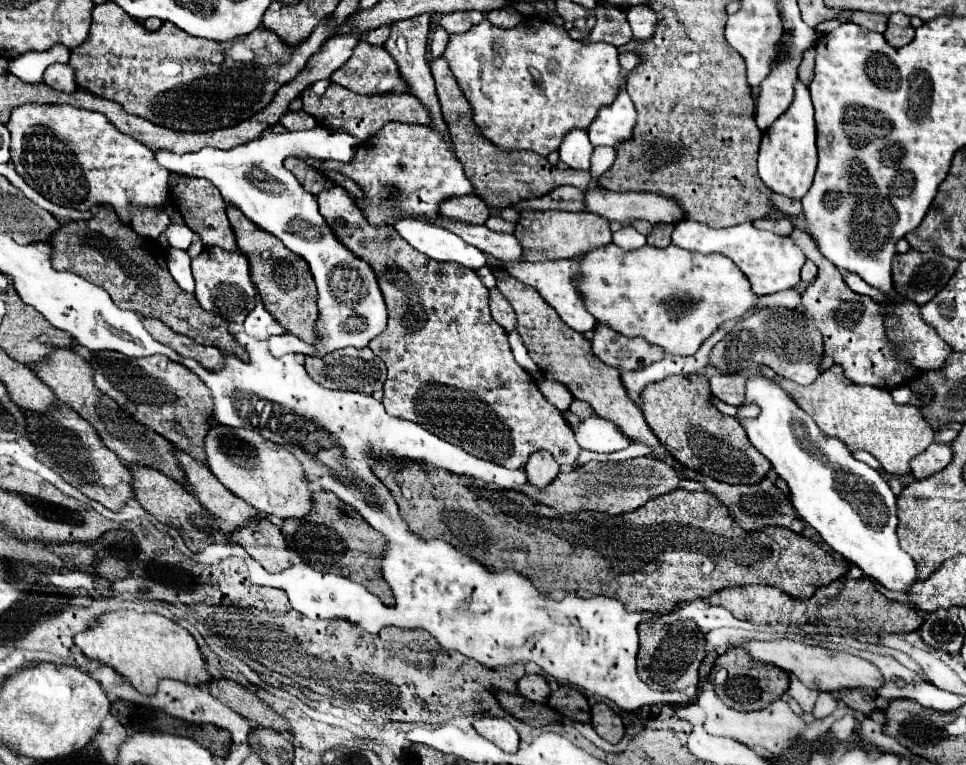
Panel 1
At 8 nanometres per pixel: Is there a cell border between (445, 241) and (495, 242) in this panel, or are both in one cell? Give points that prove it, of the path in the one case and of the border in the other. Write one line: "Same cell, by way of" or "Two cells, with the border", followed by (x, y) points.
Two cells, with the border (431, 221), (431, 223), (438, 226), (446, 227), (446, 230), (454, 232), (464, 242), (485, 252), (491, 260)

